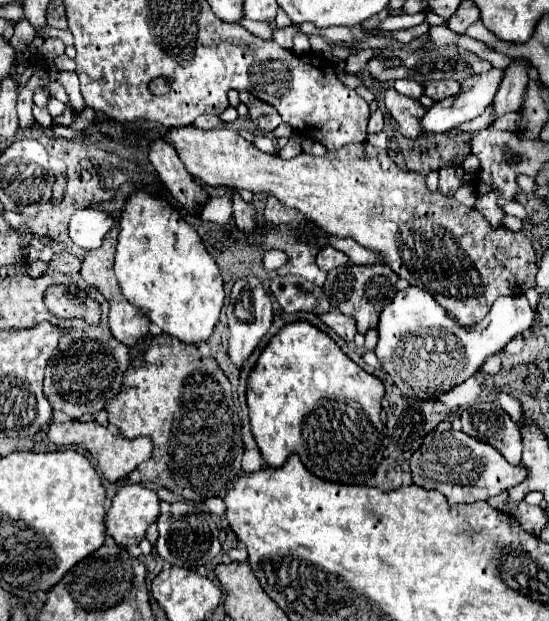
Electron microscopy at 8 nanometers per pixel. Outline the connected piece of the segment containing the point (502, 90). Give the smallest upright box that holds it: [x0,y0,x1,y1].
[494,60,528,118]

